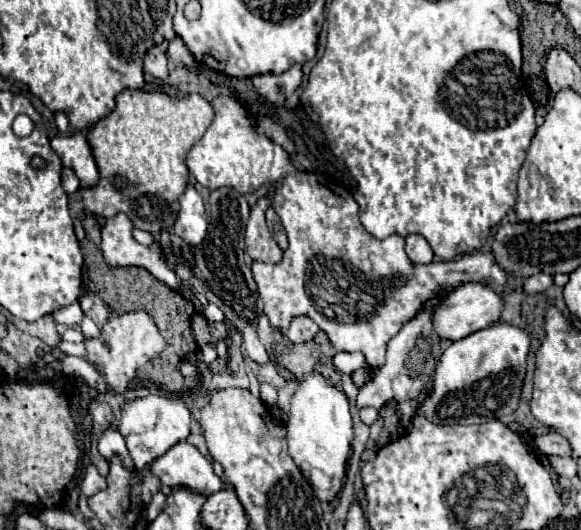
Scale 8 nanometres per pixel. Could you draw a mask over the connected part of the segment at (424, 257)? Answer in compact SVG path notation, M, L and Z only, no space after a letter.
M413 233L413 235L407 235L405 241L407 241L405 251L413 263L431 263L433 261L431 245L427 243L427 239L423 235Z

